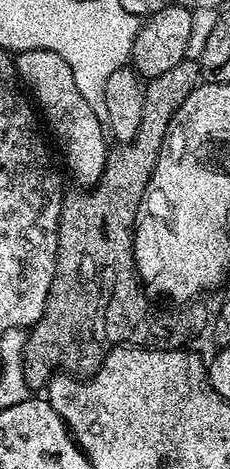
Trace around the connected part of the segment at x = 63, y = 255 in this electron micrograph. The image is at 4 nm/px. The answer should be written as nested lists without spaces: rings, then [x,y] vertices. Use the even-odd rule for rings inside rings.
[[[184,59],[181,63],[177,63],[177,67],[165,71],[165,75],[157,75],[150,78],[145,85],[145,112],[141,115],[141,127],[137,127],[137,135],[133,135],[131,141],[125,141],[116,144],[114,148],[108,152],[107,162],[105,163],[105,171],[101,175],[97,184],[90,191],[79,191],[76,197],[68,196],[61,207],[61,215],[59,216],[59,242],[57,243],[57,263],[55,264],[55,274],[53,275],[53,283],[49,287],[49,299],[45,311],[41,315],[41,319],[35,325],[30,326],[27,333],[27,342],[25,343],[25,351],[23,352],[23,366],[25,367],[25,383],[28,390],[39,391],[46,386],[52,377],[56,376],[60,371],[67,375],[90,375],[97,372],[101,367],[101,363],[107,358],[108,353],[113,349],[118,349],[132,337],[134,344],[139,347],[149,349],[181,349],[190,346],[190,341],[209,325],[209,317],[203,314],[203,309],[199,303],[191,303],[184,313],[170,313],[167,309],[158,309],[149,298],[143,294],[143,289],[139,286],[140,270],[135,268],[135,256],[133,255],[133,239],[135,238],[135,216],[137,215],[137,207],[141,203],[141,195],[145,191],[145,187],[149,183],[149,179],[153,175],[153,167],[159,158],[159,152],[163,146],[163,140],[167,134],[169,123],[173,119],[173,115],[177,111],[177,107],[181,107],[181,103],[185,103],[187,96],[195,90],[196,85],[200,84],[201,74],[199,71],[198,60]]]

